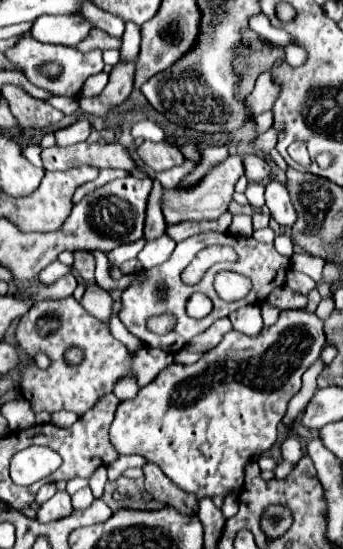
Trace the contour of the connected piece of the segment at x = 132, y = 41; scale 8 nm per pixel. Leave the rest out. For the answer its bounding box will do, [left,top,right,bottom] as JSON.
[119,22,139,62]

